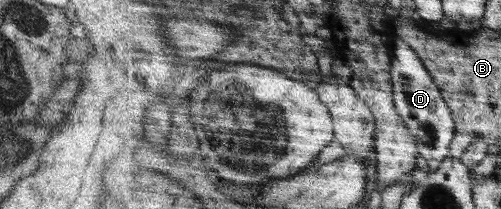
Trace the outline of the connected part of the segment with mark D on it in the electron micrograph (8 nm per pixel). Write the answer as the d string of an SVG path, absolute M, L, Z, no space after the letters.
M398 38L394 41L393 81L397 109L409 124L410 131L417 136L421 156L427 160L432 171L437 171L449 158L451 147L457 138L457 121L453 109L447 103L442 89L426 68L425 61L418 56L417 49Z

